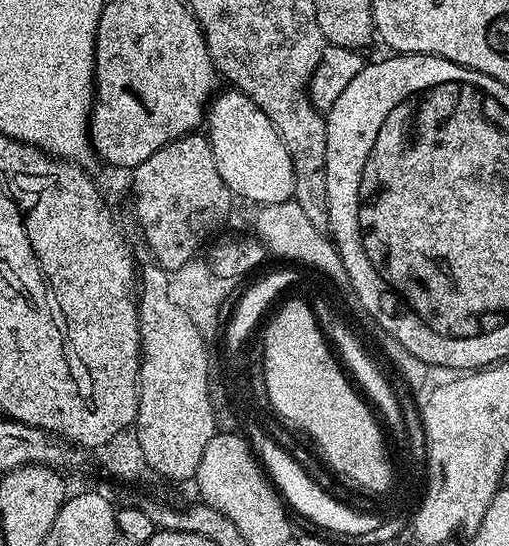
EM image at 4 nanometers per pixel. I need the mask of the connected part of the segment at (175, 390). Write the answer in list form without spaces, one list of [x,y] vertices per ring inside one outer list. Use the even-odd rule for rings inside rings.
[[[156,265],[141,273],[141,282],[137,287],[137,295],[142,300],[139,309],[139,408],[133,424],[134,433],[141,443],[146,466],[163,479],[176,479],[183,483],[194,480],[197,465],[201,465],[201,453],[205,453],[205,445],[217,433],[215,427],[215,407],[211,404],[212,388],[207,385],[211,363],[207,359],[208,340],[189,321],[189,313],[181,309],[173,297],[169,297],[170,274]]]

